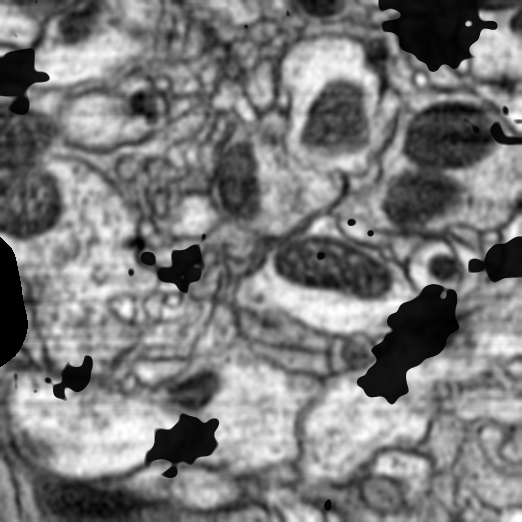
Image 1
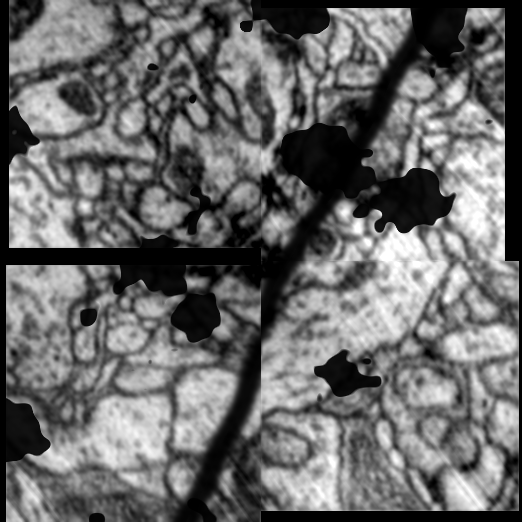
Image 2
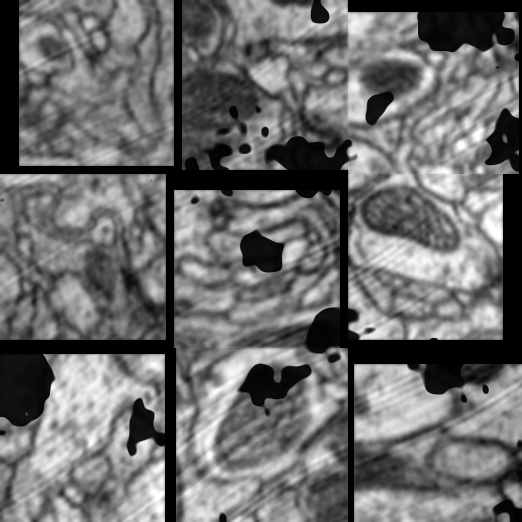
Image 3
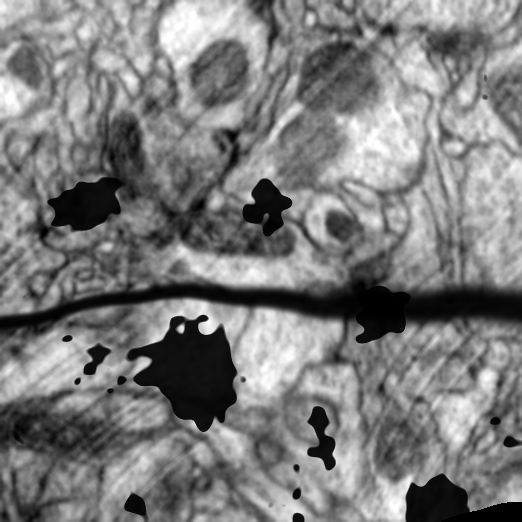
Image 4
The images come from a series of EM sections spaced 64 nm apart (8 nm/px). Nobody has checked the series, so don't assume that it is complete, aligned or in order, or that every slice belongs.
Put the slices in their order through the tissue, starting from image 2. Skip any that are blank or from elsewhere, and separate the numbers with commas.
2, 4, 1, 3

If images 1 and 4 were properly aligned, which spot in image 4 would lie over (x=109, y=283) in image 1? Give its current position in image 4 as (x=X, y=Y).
(x=18, y=263)

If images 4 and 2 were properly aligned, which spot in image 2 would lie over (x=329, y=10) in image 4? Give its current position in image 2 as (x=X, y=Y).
(x=352, y=68)

